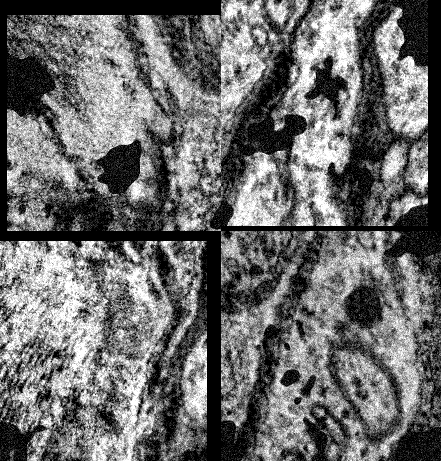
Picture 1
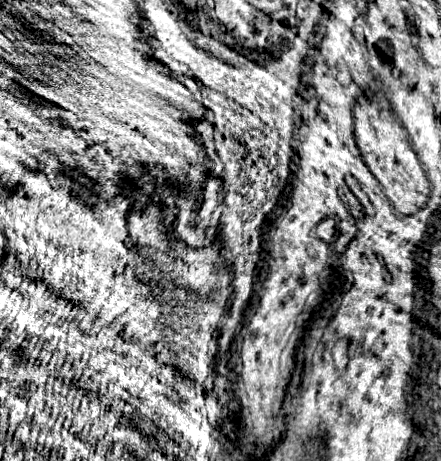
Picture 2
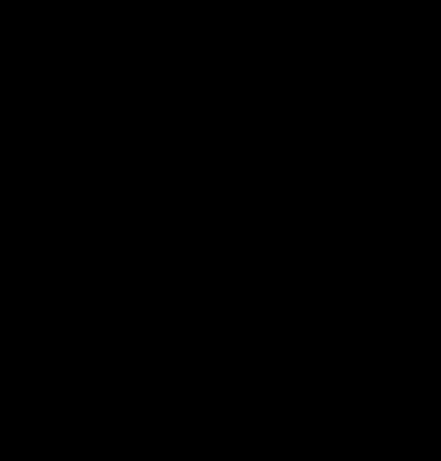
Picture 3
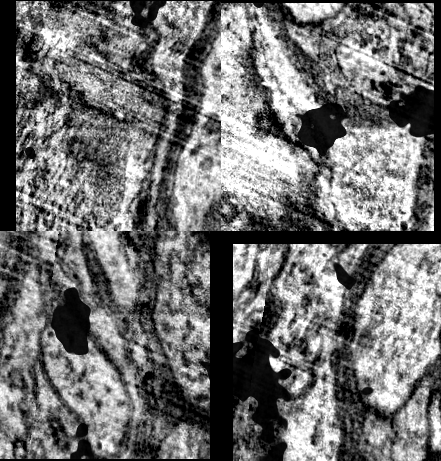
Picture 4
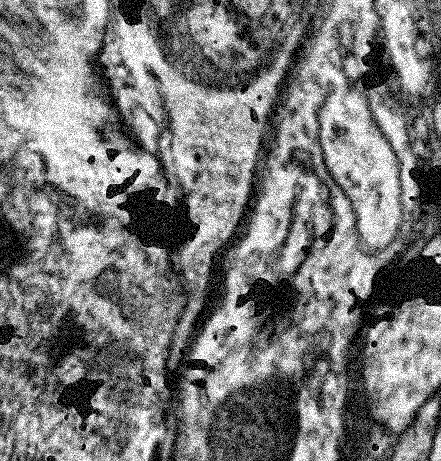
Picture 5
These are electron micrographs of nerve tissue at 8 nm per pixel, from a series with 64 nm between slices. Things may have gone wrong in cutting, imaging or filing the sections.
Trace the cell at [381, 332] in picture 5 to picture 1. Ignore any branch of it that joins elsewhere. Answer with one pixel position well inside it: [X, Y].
[420, 72]

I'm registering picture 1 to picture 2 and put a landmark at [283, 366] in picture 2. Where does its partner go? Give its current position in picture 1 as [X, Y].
[221, 140]

